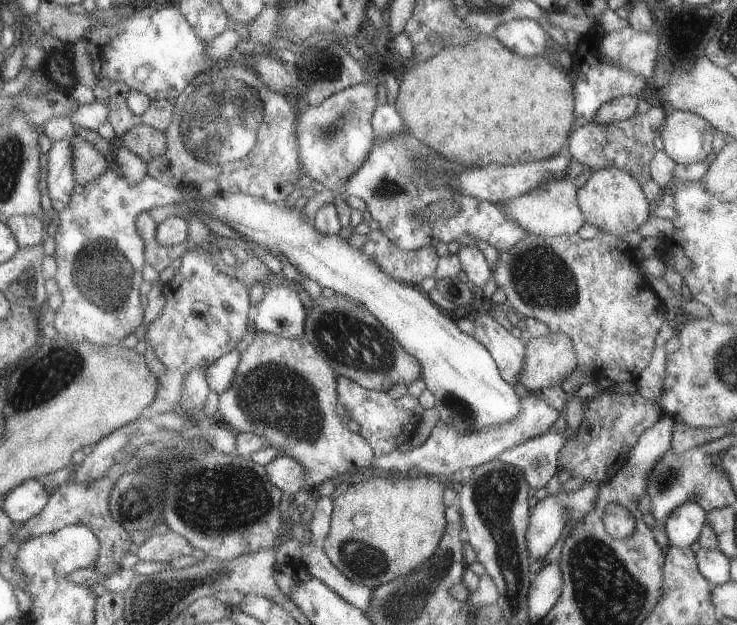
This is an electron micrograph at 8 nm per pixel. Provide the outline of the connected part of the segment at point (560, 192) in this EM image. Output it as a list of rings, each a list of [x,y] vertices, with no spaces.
[[[561,176],[559,180],[547,180],[547,184],[539,184],[539,188],[531,188],[531,192],[509,198],[507,202],[499,203],[501,212],[505,218],[515,222],[523,232],[527,234],[551,237],[576,233],[584,223],[581,212],[576,203],[576,187],[573,180],[566,176]]]

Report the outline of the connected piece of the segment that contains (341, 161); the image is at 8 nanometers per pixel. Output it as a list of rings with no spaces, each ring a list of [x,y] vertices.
[[[364,82],[346,88],[321,104],[310,105],[308,110],[299,113],[299,152],[302,154],[303,168],[307,170],[307,180],[317,180],[327,188],[339,190],[367,162],[376,139],[372,120],[379,106],[377,85],[378,82]]]

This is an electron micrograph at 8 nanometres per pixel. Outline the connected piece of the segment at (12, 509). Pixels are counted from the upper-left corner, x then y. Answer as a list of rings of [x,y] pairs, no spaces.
[[[31,479],[21,483],[5,497],[2,509],[11,516],[13,522],[20,525],[37,516],[47,506],[49,499],[49,492],[42,482]]]

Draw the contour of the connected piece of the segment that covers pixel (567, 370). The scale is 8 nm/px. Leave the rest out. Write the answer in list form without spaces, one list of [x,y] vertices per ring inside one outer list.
[[[548,332],[539,338],[524,341],[523,368],[516,384],[529,393],[539,394],[540,389],[559,385],[576,369],[576,358],[567,336]]]

